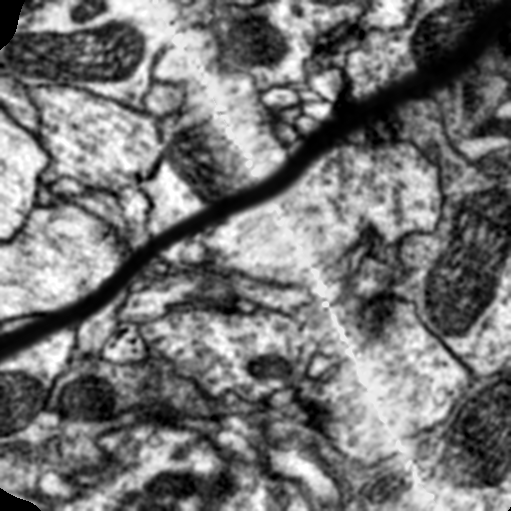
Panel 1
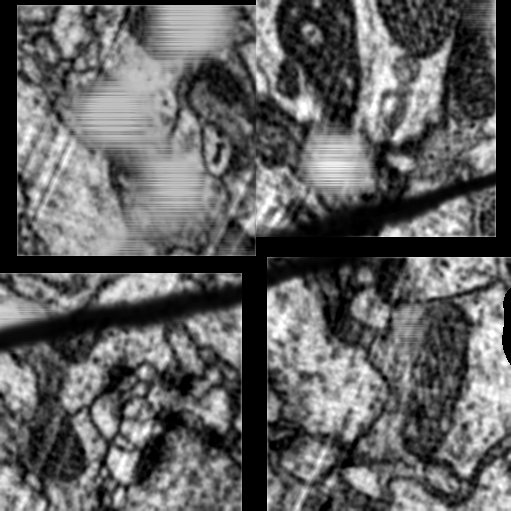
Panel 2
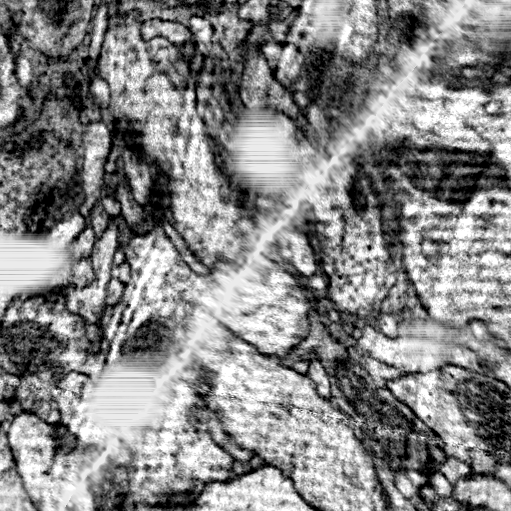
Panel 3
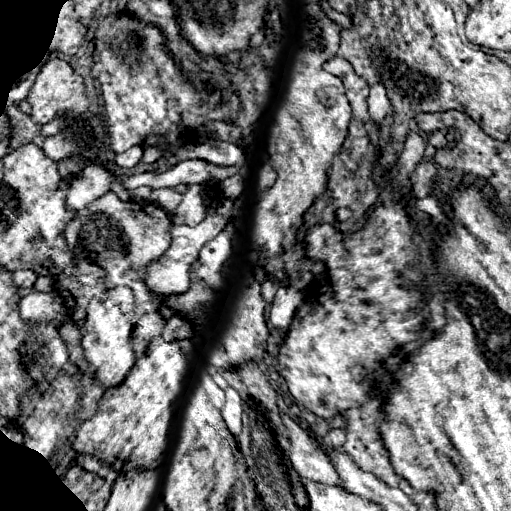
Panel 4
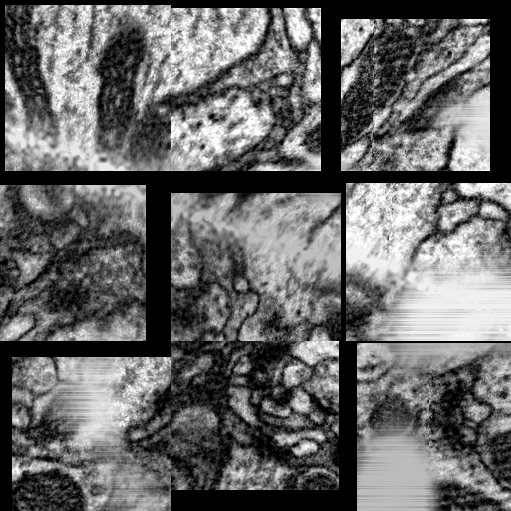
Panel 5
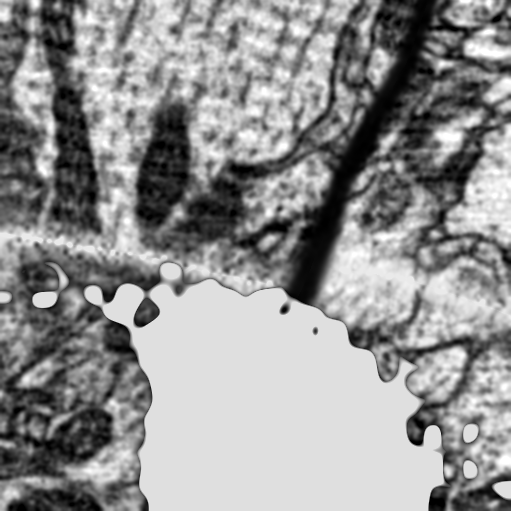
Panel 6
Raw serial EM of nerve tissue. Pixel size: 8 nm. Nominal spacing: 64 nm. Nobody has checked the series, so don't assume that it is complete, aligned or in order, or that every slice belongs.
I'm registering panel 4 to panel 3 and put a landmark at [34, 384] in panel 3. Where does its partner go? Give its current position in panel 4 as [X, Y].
[78, 273]

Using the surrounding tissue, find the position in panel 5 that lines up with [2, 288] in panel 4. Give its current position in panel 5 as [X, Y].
[487, 439]

